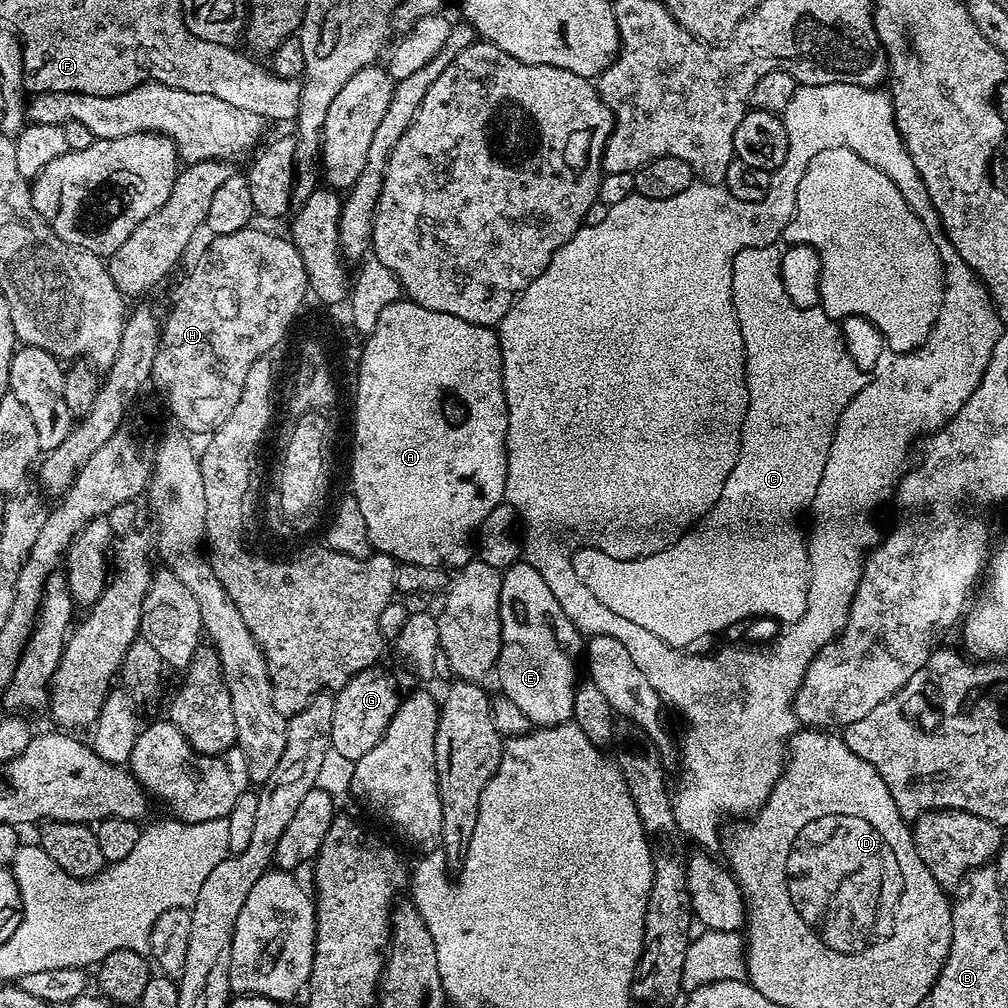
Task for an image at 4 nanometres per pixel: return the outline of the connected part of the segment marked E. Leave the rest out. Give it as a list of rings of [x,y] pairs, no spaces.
[[[517,562],[503,569],[500,577],[500,653],[496,659],[494,676],[500,679],[499,691],[522,710],[532,726],[552,728],[572,720],[576,680],[576,659],[582,656],[582,635],[562,614],[562,606],[546,586],[546,576],[537,565]]]

